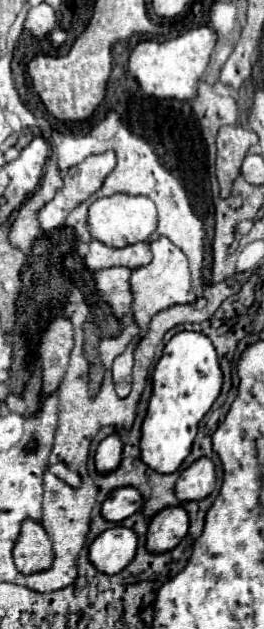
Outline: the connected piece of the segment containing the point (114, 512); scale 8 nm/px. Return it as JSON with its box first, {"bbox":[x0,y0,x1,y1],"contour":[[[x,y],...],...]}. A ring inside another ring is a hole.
{"bbox":[101,487,141,523],"contour":[[[121,487],[117,491],[111,491],[109,497],[103,501],[101,515],[105,521],[119,523],[133,515],[141,507],[141,495],[135,487]]]}

